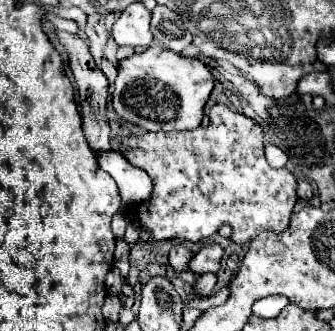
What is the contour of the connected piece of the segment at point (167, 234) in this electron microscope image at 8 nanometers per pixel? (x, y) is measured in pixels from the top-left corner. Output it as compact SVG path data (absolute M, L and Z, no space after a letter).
M215 105L209 111L209 125L181 133L143 133L125 137L119 145L121 155L135 167L143 169L153 179L153 193L149 199L131 205L127 215L145 229L153 241L181 239L201 241L219 231L221 225L233 225L233 243L245 245L255 239L261 231L281 233L287 229L293 207L297 203L295 187L297 179L287 169L273 169L263 153L263 131L261 127L243 113L231 111L227 105Z

